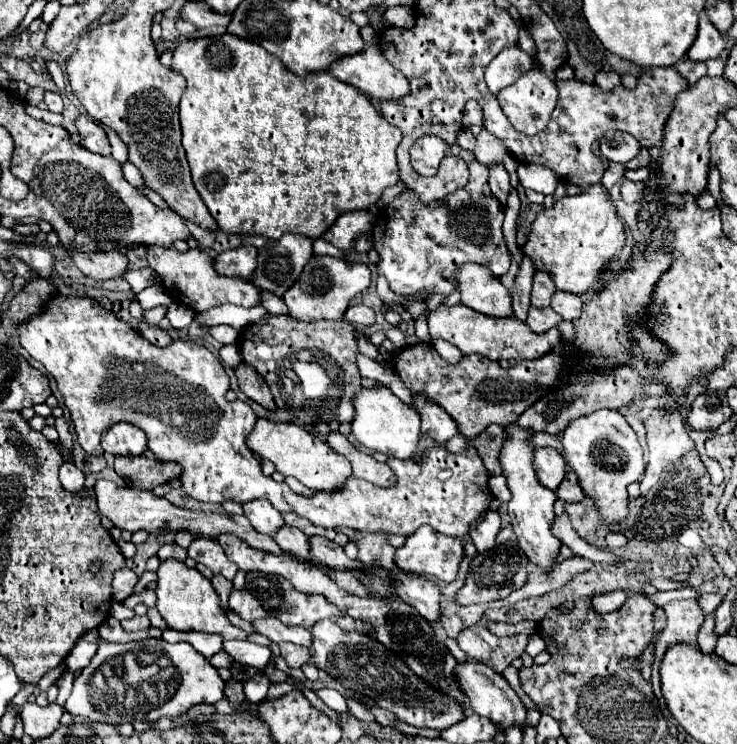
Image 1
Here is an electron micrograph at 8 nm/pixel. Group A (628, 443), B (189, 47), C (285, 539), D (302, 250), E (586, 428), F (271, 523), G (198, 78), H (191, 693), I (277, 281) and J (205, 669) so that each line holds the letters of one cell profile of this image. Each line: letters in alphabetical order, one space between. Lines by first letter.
A E
B G
C
D I
F
H J

